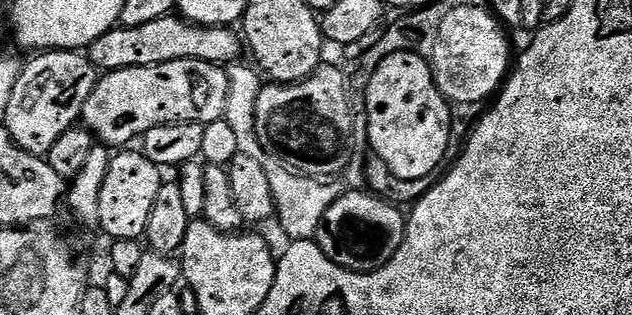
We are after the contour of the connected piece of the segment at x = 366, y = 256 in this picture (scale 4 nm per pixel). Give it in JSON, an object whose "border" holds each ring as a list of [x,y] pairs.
{"border":[[[351,190],[339,193],[332,208],[328,208],[316,241],[324,256],[340,264],[340,268],[357,274],[370,274],[396,256],[404,244],[407,221],[395,203],[387,202],[385,198],[378,197],[377,193]]]}

